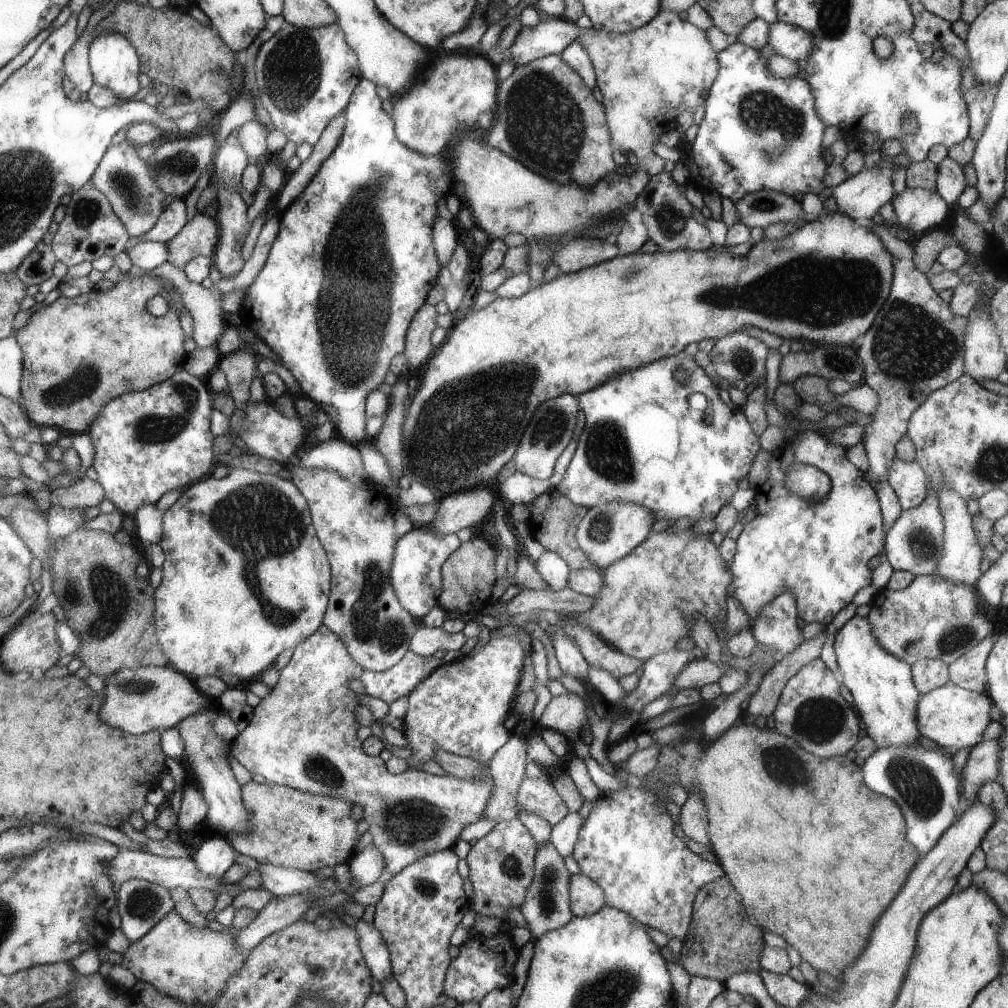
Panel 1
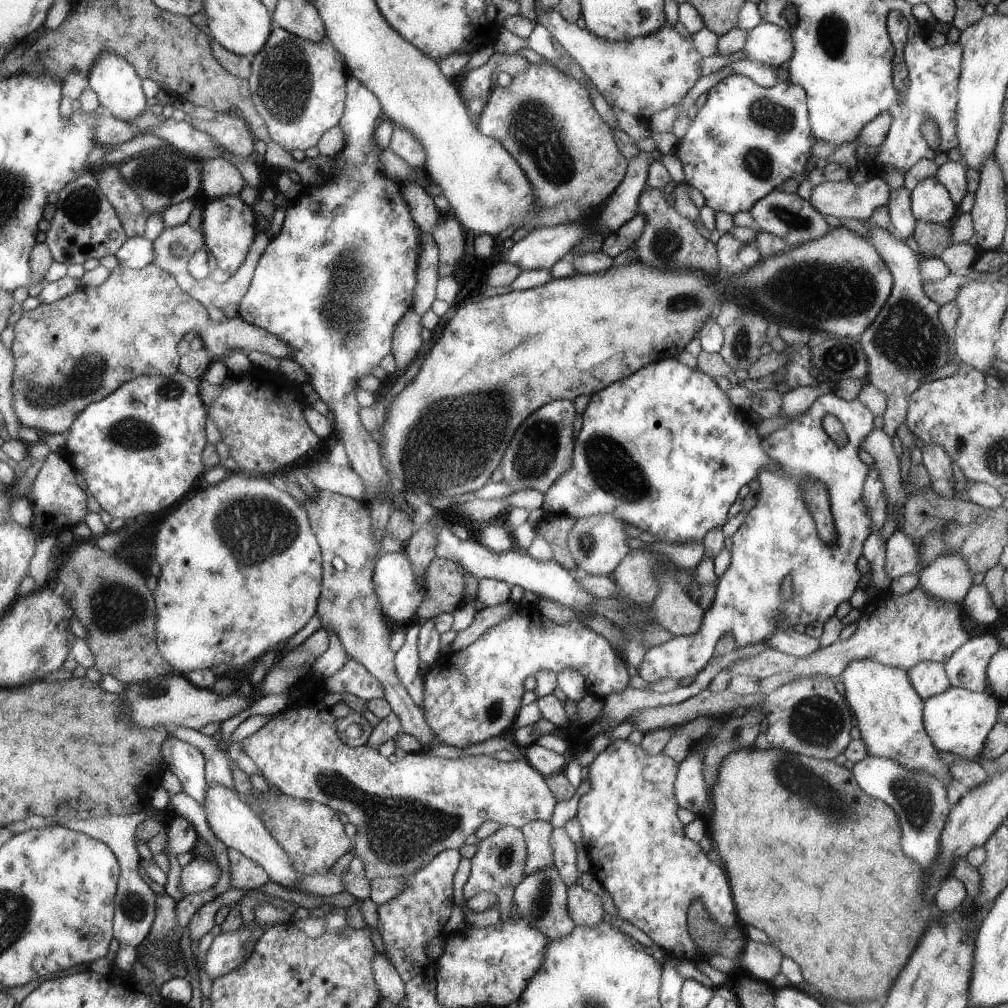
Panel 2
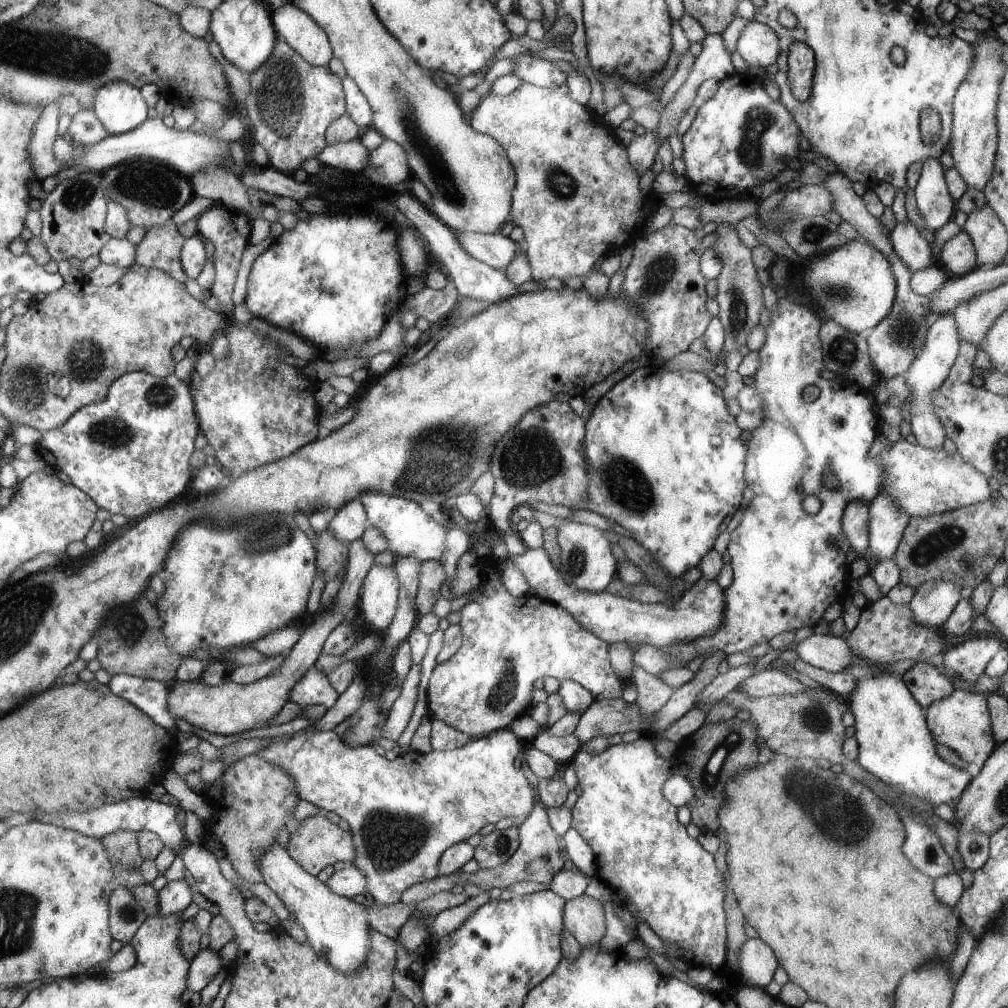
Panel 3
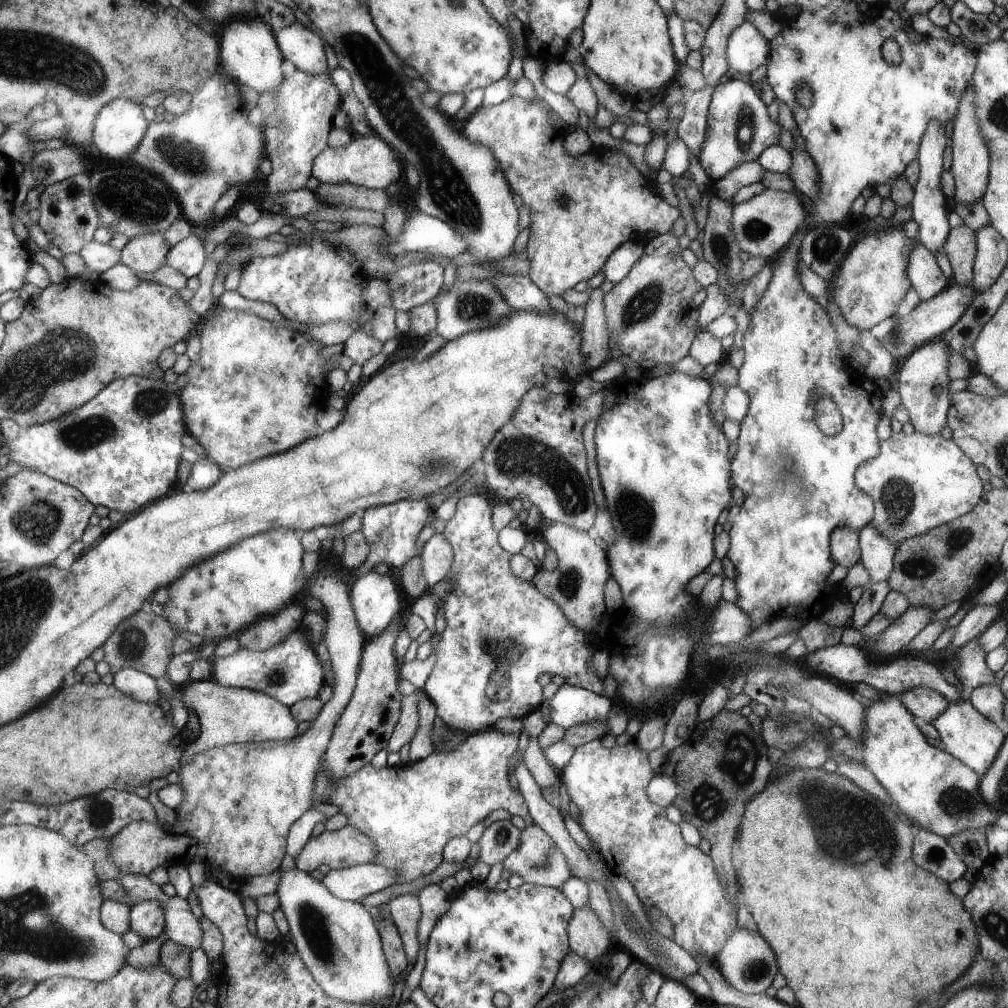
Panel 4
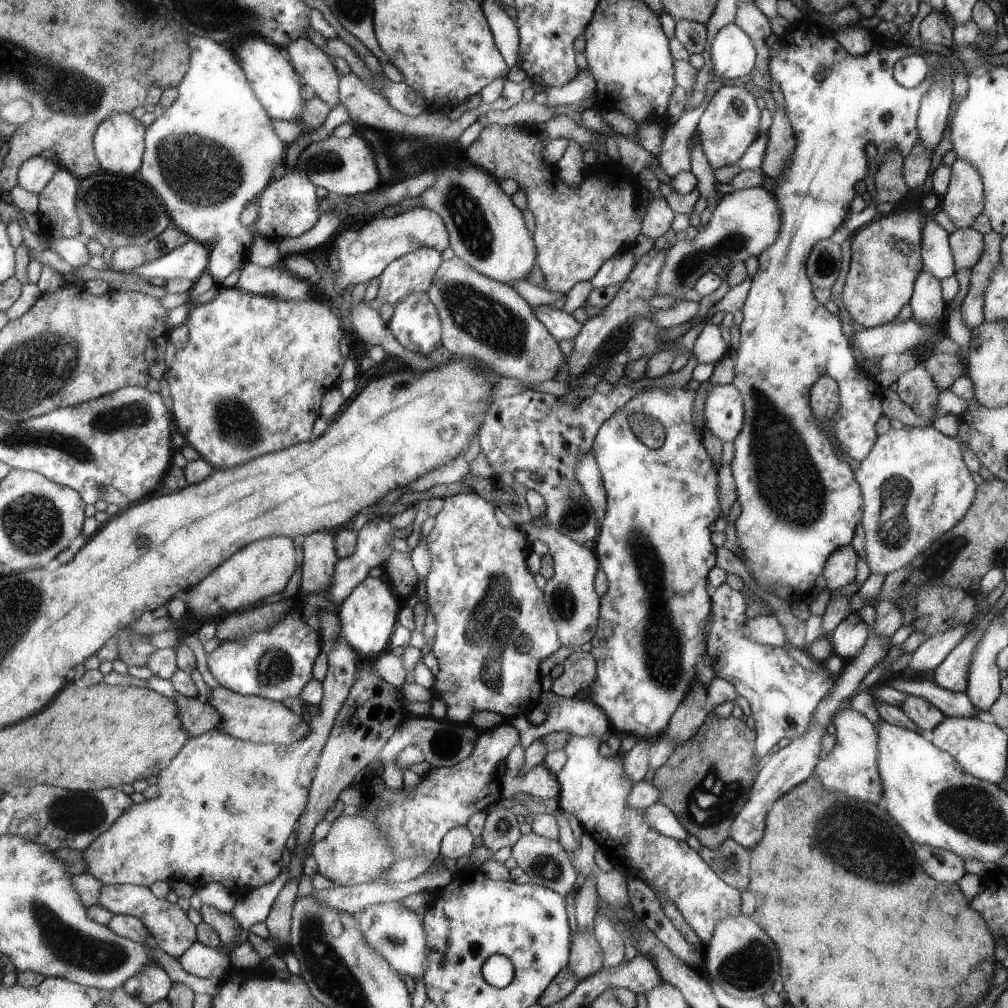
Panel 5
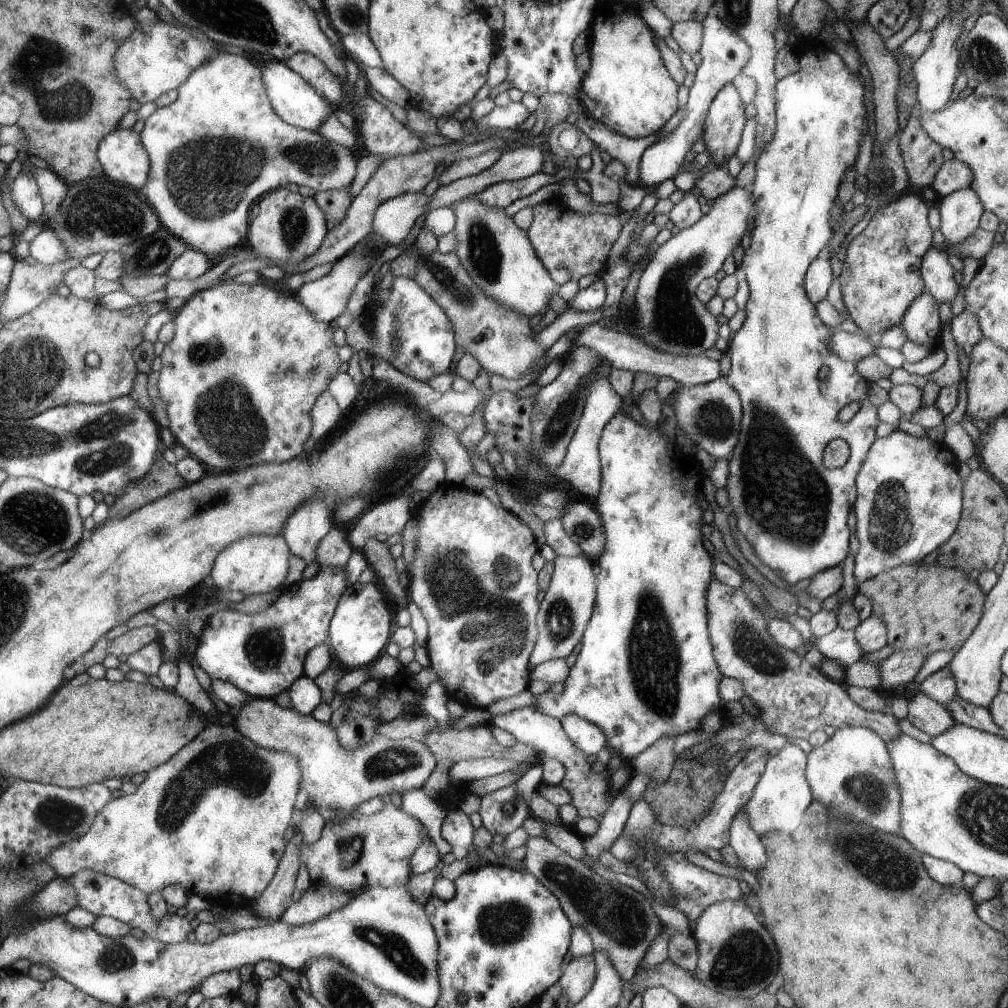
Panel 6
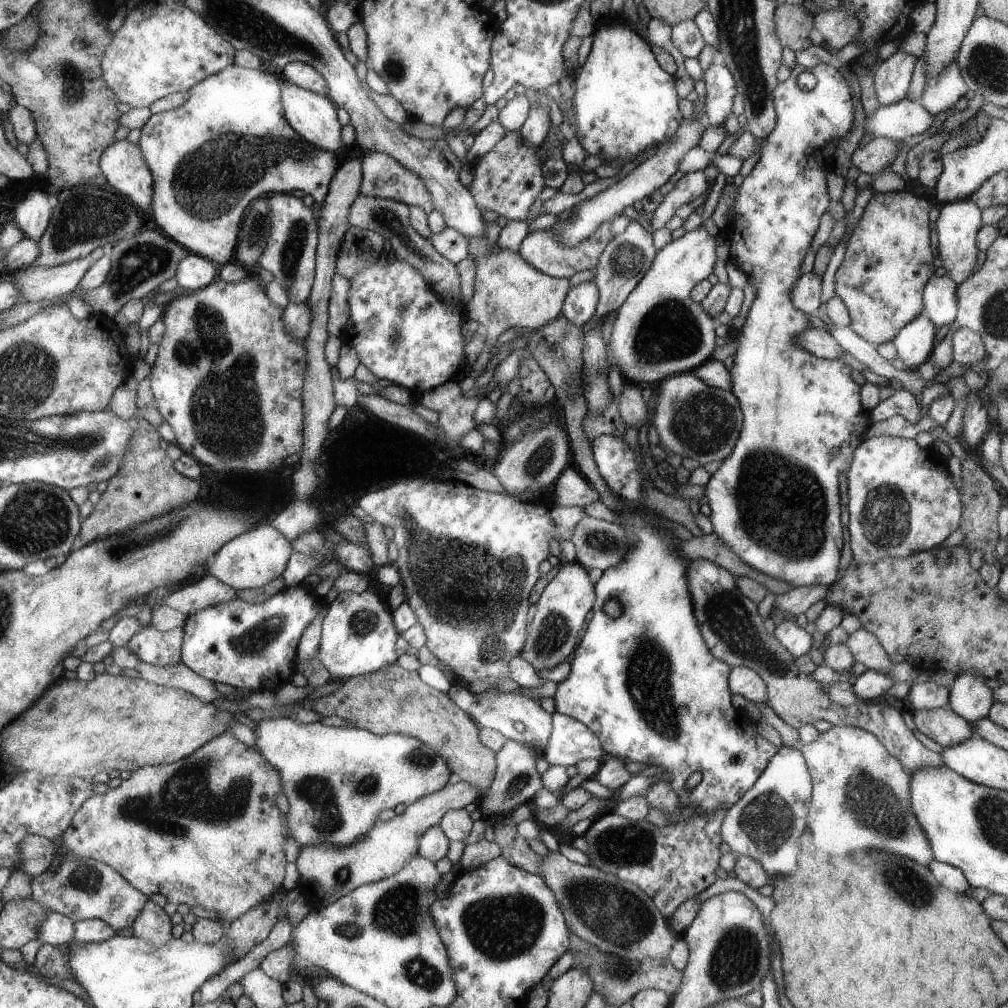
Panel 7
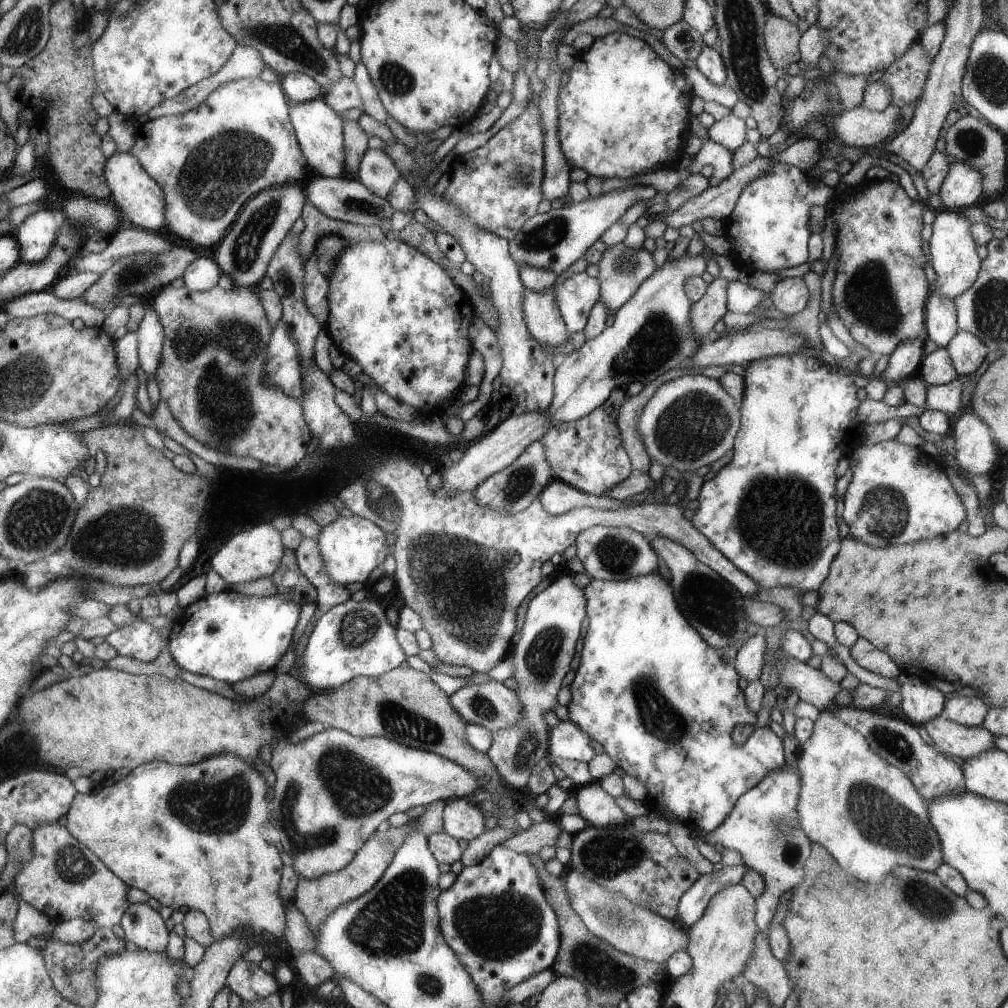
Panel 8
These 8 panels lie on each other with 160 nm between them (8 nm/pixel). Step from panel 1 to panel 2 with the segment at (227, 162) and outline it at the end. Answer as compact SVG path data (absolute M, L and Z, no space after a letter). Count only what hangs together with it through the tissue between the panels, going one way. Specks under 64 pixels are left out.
M228 195L211 201L206 200L201 229L203 230L205 248L216 258L218 268L232 272L236 272L240 268L257 236L256 224L255 212L240 199L240 195Z

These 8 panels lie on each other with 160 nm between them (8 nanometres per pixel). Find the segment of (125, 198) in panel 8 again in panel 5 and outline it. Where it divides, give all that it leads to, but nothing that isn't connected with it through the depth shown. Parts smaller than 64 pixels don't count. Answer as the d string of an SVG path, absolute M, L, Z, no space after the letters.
M114 113L94 134L95 155L102 172L132 176L143 162L144 126L132 113Z

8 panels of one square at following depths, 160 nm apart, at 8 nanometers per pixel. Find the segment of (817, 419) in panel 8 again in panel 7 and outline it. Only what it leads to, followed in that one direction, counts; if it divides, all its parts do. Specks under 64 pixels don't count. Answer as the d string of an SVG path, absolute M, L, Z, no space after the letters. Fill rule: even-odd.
M817 62L811 63L807 70L817 79L812 90L805 92L798 87L798 73L806 71L799 64L785 81L776 85L773 92L777 114L774 130L758 148L760 158L743 181L727 228L730 260L746 274L747 282L756 289L756 298L739 330L738 347L732 356L733 367L729 370L731 391L737 396L743 412L742 432L734 450L711 475L705 495L711 508L709 518L714 532L746 564L795 587L830 587L839 578L840 554L847 538L840 523L840 476L847 474L854 451L866 440L865 432L873 421L870 412L860 403L861 386L850 377L851 368L840 360L817 357L801 349L796 342L796 335L811 327L811 315L796 306L793 285L802 276L800 266L810 252L820 217L830 204L826 186L828 171L822 164L822 150L828 145L828 154L834 154L838 141L850 132L854 122L851 87L838 67ZM836 447L840 450L832 456Z

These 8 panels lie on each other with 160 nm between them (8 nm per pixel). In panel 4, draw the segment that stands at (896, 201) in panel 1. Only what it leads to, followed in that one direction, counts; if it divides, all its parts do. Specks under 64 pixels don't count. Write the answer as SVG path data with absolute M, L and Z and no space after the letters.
M936 119L928 123L927 131L923 134L919 153L917 156L919 162L919 177L913 186L914 194L910 204L912 220L915 220L919 226L918 240L922 241L926 248L929 248L934 254L937 250L943 248L947 236L950 232L948 223L948 197L945 195L941 185L941 176L944 172L942 167L942 153L946 150L946 132Z

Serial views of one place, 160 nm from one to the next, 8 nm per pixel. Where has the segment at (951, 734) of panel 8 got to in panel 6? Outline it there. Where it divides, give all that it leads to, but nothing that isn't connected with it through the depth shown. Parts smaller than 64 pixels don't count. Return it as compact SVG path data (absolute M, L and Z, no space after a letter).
M922 691L908 700L907 719L931 737L946 732L955 722L950 711Z

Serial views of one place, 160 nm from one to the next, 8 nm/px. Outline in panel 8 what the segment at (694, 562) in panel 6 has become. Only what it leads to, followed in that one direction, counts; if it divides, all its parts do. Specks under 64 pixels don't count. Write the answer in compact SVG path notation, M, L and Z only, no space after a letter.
M658 570L650 574L632 577L623 581L607 581L602 579L592 579L585 587L585 595L588 597L588 630L586 631L582 650L580 653L580 664L574 672L569 685L571 700L567 705L569 720L575 722L590 738L600 742L604 747L605 753L617 762L621 773L638 777L638 780L645 782L649 792L647 803L649 808L657 810L657 806L664 807L667 812L662 815L668 818L667 814L675 814L686 826L694 829L702 829L707 833L718 828L727 816L731 814L738 800L755 787L769 772L775 771L784 765L784 746L782 740L774 734L769 726L761 728L754 726L752 735L744 742L737 744L732 739L732 730L738 724L757 724L756 716L746 708L744 704L744 694L738 686L741 678L736 672L733 664L737 650L730 648L715 649L700 636L684 616L684 612L679 608L676 592L669 580L663 578Z

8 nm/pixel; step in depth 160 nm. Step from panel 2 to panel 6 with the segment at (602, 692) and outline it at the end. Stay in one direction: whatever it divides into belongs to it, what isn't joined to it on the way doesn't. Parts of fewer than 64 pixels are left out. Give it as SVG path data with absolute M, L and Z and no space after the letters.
M444 482L442 486L430 493L430 496L424 499L424 502L420 502L418 506L414 504L414 508L410 512L410 519L417 524L418 534L413 561L407 564L410 582L406 588L410 591L412 602L420 608L429 626L428 642L425 645L430 660L429 666L432 666L432 669L440 676L440 682L444 685L445 694L448 698L458 700L466 709L481 708L482 710L487 709L488 706L492 706L494 702L502 700L502 698L520 695L527 690L528 681L531 680L529 677L531 674L530 654L533 654L535 644L539 638L539 630L536 630L536 614L539 614L538 592L540 592L541 588L538 588L539 580L536 580L538 572L530 564L532 556L538 552L536 540L532 536L532 530L526 524L522 524L512 511L502 508L502 506L500 507L499 504L493 504L480 491L469 489L462 483L449 484Z

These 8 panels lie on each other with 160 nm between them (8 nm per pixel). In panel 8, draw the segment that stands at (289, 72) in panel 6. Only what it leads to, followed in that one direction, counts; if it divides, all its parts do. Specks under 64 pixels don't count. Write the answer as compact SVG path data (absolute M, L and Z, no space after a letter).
M320 97L301 103L292 101L290 115L299 144L312 173L321 177L345 176L347 171L346 137L344 137L344 126L340 114Z

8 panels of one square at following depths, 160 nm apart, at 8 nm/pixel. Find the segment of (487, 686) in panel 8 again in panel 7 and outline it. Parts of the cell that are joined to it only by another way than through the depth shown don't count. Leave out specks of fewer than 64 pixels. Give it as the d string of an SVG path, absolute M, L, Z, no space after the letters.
M454 683L447 695L482 729L497 730L510 741L534 748L539 755L544 754L549 747L549 740L553 734L553 714L542 709L534 699L504 691L494 696L489 696L487 693L477 696L459 683Z

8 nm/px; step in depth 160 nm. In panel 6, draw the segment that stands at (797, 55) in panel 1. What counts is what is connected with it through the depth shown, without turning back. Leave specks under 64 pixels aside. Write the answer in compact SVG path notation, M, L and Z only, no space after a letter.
M714 13L702 20L702 30L703 38L699 51L700 56L702 56L702 64L698 66L698 72L695 73L694 86L689 88L688 101L684 107L685 114L682 116L676 130L646 148L641 155L638 182L642 182L640 188L647 191L652 186L658 186L658 184L662 184L668 179L674 179L677 176L680 167L686 163L685 157L692 150L692 144L698 138L702 138L704 122L714 96L728 82L732 82L736 76L739 76L744 66L748 64L748 60L750 60L750 48L748 48L746 40L742 36L738 36L732 28L728 28Z

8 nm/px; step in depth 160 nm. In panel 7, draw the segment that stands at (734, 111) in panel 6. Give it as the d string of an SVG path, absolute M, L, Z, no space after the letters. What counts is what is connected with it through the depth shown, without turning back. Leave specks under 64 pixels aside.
M713 63L703 74L707 126L722 128L726 116L732 114L732 100L737 80L727 66Z

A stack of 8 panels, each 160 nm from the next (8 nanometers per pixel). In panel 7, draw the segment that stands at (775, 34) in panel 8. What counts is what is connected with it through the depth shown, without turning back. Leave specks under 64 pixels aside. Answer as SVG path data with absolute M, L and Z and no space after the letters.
M779 3L775 10L775 21L783 48L789 46L794 52L812 45L810 32L814 30L814 13L803 4Z

